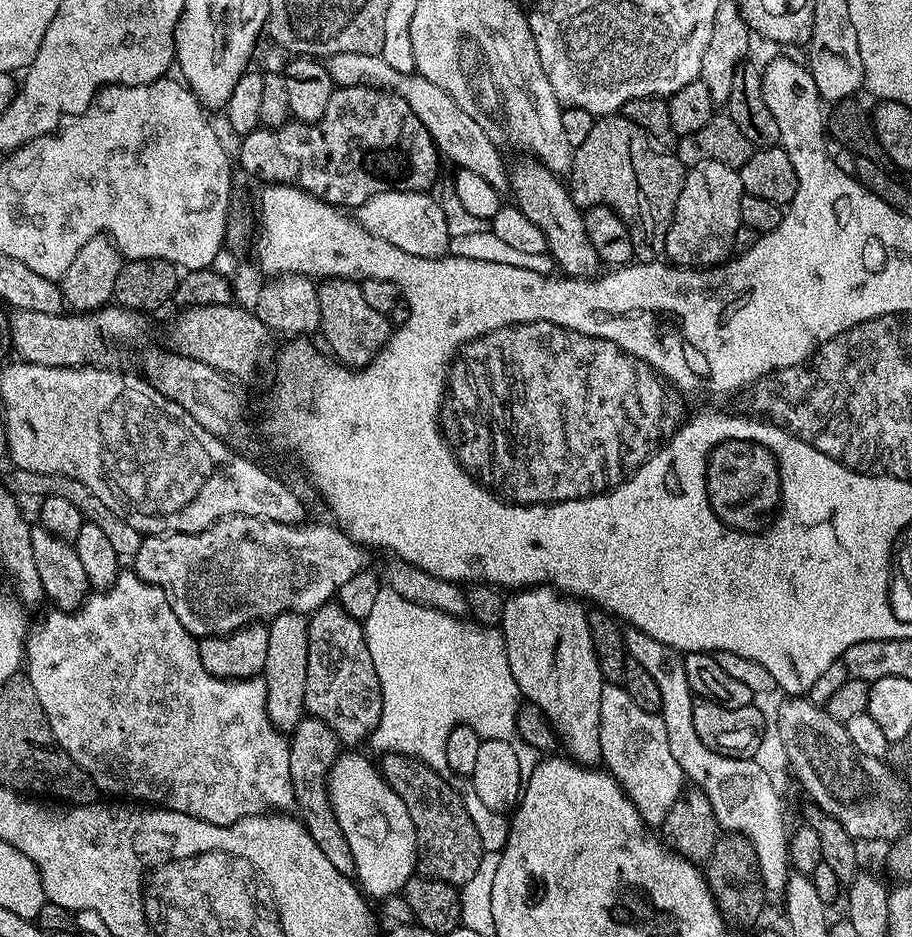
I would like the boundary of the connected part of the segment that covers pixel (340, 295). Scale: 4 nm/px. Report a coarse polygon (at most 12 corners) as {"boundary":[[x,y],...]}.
{"boundary":[[319,281],[319,331],[343,364],[367,368],[388,343],[389,317],[360,284]]}

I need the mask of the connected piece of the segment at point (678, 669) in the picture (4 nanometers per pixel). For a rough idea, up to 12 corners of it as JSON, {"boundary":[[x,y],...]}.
{"boundary":[[625,627],[662,694],[675,761],[725,833],[754,846],[765,893],[783,893],[790,829],[771,774],[707,748],[681,653]]}

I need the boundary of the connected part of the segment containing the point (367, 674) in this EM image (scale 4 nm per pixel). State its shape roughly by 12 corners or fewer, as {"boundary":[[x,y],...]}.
{"boundary":[[311,613],[307,715],[367,741],[382,690],[363,623]]}

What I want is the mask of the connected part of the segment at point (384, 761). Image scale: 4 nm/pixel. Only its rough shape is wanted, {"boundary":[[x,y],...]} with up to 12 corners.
{"boundary":[[418,758],[378,767],[406,802],[416,872],[470,882],[486,844],[451,783]]}

